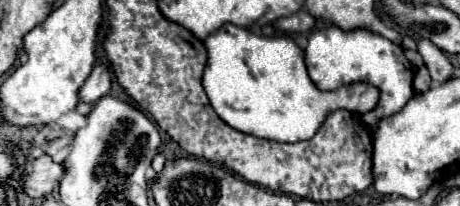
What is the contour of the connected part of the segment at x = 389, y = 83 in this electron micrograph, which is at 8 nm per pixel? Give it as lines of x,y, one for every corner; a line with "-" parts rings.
331,25
321,31
313,31
309,35
309,43
305,49
305,65
309,71
311,81
319,89
339,89
341,85
365,81
371,83
379,89
379,105
377,109
365,113
361,119
375,127
375,123
383,117
389,117
405,107
405,103
415,95
413,89
413,77
415,77
415,67
407,61
403,55
401,47
391,43
389,39
375,35
365,29
355,29
355,31
341,31
339,27

